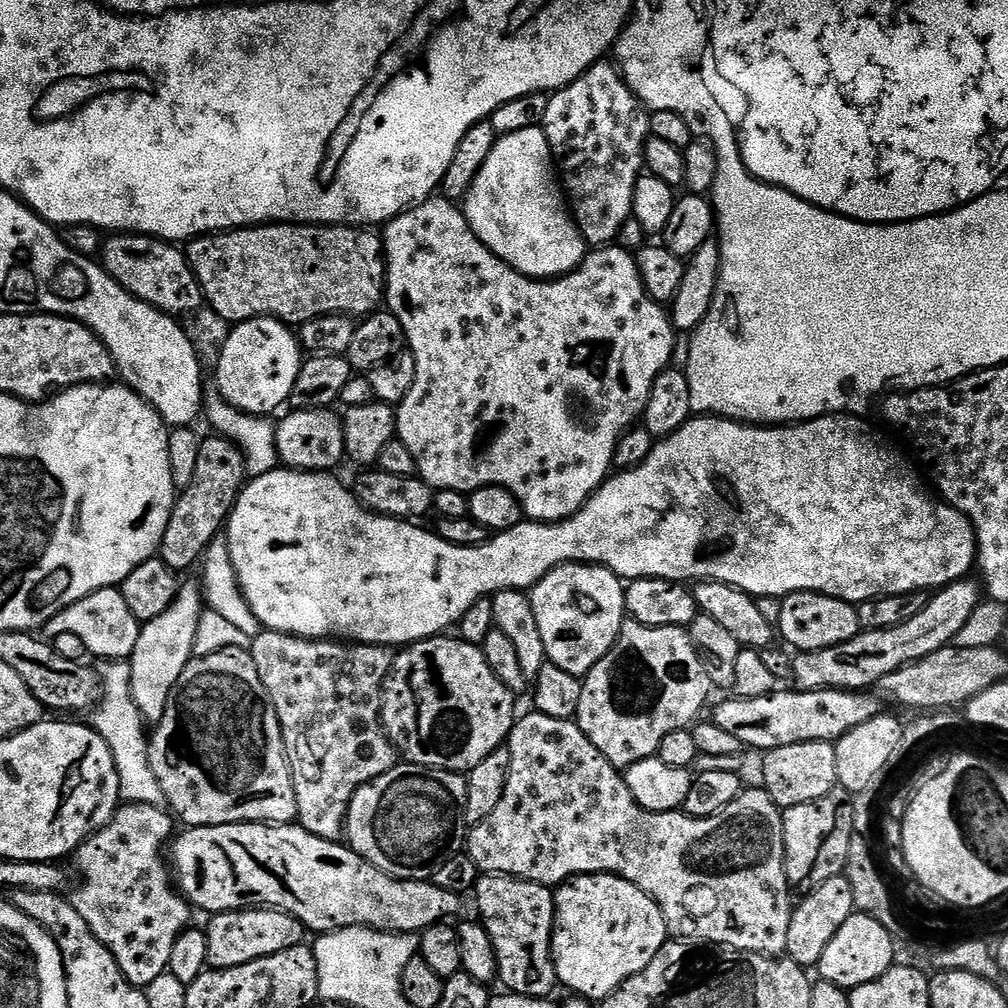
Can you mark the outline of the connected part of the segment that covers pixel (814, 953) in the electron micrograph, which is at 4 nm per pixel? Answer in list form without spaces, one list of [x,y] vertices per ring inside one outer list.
[[[843,874],[834,878],[826,878],[822,886],[815,888],[813,892],[807,893],[804,900],[795,905],[790,918],[790,930],[786,930],[786,956],[796,964],[801,964],[806,970],[817,967],[826,951],[826,946],[830,946],[830,941],[838,930],[842,930],[842,922],[850,918],[855,912],[854,893],[850,882]]]

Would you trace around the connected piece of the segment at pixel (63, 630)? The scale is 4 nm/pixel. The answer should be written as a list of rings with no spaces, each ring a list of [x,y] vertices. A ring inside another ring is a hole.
[[[115,587],[99,588],[94,594],[82,598],[82,602],[74,602],[74,606],[56,614],[42,632],[49,641],[56,640],[58,634],[75,634],[82,638],[82,646],[86,646],[88,656],[97,656],[97,661],[128,662],[134,654],[134,646],[138,646],[141,627],[141,620],[134,618],[133,611],[126,604],[123,591]]]

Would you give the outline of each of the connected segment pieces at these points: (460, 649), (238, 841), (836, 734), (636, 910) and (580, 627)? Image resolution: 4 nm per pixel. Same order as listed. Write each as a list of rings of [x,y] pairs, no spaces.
[[[441,634],[431,640],[418,640],[407,645],[401,651],[404,653],[393,659],[392,669],[384,680],[384,691],[380,694],[380,722],[388,741],[407,763],[466,774],[478,766],[486,754],[507,741],[518,711],[512,701],[514,694],[494,678],[494,670],[490,670],[483,651],[465,640],[448,638]]]
[[[296,822],[291,824],[223,824],[222,826],[206,826],[205,828],[188,828],[184,830],[180,837],[178,836],[170,844],[170,849],[172,848],[170,868],[174,873],[174,883],[180,895],[188,901],[193,909],[201,908],[202,911],[208,912],[207,914],[241,912],[243,908],[277,908],[279,912],[285,912],[294,918],[298,918],[298,922],[302,922],[305,929],[312,934],[337,932],[343,928],[373,928],[379,932],[411,932],[419,934],[425,928],[441,922],[451,921],[453,919],[451,916],[456,916],[460,912],[461,893],[442,890],[442,886],[434,886],[431,880],[399,880],[396,876],[391,876],[382,870],[378,870],[378,866],[361,860],[357,852],[352,851],[351,848],[343,843],[318,838],[301,828],[299,823]]]
[[[838,688],[817,692],[791,691],[777,690],[762,698],[724,700],[716,708],[714,722],[722,726],[722,730],[734,734],[741,745],[748,747],[749,744],[752,748],[767,750],[811,740],[835,742],[854,730],[854,726],[862,726],[862,722],[870,722],[870,718],[881,715],[882,712],[881,701],[867,691],[850,692]]]
[[[608,872],[590,874],[589,876],[574,876],[565,884],[559,885],[555,889],[554,895],[556,898],[556,924],[552,930],[552,961],[556,967],[556,979],[563,987],[565,984],[572,991],[569,993],[589,1002],[595,1002],[595,1000],[596,1002],[602,1002],[611,992],[618,990],[618,986],[622,986],[622,982],[626,982],[634,974],[646,970],[646,966],[650,966],[650,962],[658,954],[658,950],[662,950],[662,946],[667,944],[670,939],[668,923],[662,914],[662,910],[645,892],[638,890],[638,886],[626,882],[621,876],[612,876]]]
[[[564,564],[539,580],[530,595],[534,618],[538,618],[538,630],[542,634],[548,660],[570,674],[581,678],[587,676],[589,670],[612,649],[620,636],[626,619],[625,591],[619,576],[615,576],[609,568],[594,564]]]

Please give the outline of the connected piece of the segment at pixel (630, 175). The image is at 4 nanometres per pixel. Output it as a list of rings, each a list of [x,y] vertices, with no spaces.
[[[607,59],[597,60],[574,82],[548,96],[542,127],[562,191],[585,245],[593,249],[609,247],[617,239],[623,224],[632,219],[634,188],[646,168],[644,147],[652,130],[649,109],[643,107],[632,93],[615,63]]]

